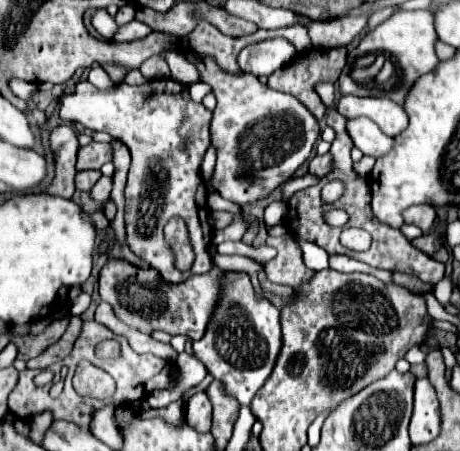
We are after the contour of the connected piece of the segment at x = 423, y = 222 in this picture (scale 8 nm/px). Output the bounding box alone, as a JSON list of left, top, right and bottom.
[403,205,435,233]

